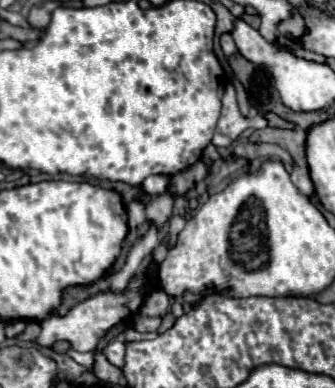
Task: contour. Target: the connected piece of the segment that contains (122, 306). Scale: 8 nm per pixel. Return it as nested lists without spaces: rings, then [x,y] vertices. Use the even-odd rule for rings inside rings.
[[[142,275],[142,277],[138,277],[136,281],[130,283],[130,291],[124,291],[124,293],[104,291],[104,293],[92,297],[92,299],[82,301],[80,305],[76,305],[66,315],[50,315],[48,319],[44,319],[40,323],[42,325],[42,333],[36,339],[36,343],[40,347],[52,347],[56,341],[68,341],[72,345],[72,349],[76,349],[76,351],[82,351],[82,353],[94,351],[98,341],[106,335],[106,331],[110,327],[114,327],[116,323],[120,323],[126,317],[136,315],[140,311],[140,305],[144,301],[144,295],[146,295],[148,287],[150,287],[150,283],[148,283],[146,275]]]

